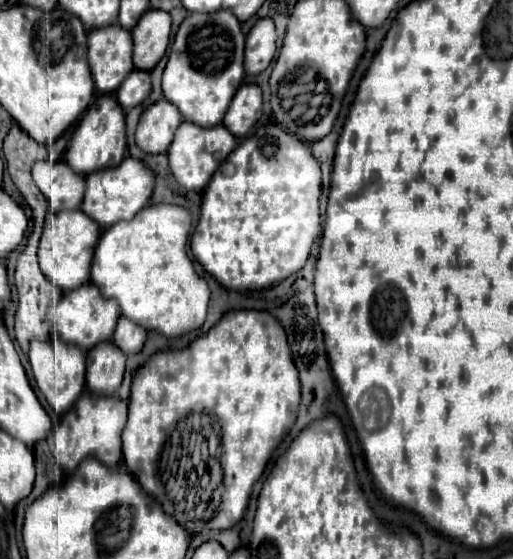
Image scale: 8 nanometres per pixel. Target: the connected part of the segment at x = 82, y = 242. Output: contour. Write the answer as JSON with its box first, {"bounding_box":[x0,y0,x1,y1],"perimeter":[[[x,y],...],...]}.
{"bounding_box":[40,209,102,291],"perimeter":[[[80,209],[76,211],[60,211],[60,213],[48,213],[42,239],[40,239],[40,269],[44,277],[62,291],[72,291],[84,283],[88,283],[90,277],[90,263],[94,255],[94,247],[100,239],[102,229],[96,221],[86,217]]]}

